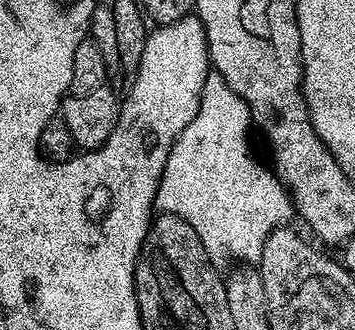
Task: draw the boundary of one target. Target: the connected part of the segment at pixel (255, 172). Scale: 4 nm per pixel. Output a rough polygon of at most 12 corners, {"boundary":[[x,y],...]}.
{"boundary":[[209,69],[156,206],[213,263],[252,264],[293,217],[252,114]]}

